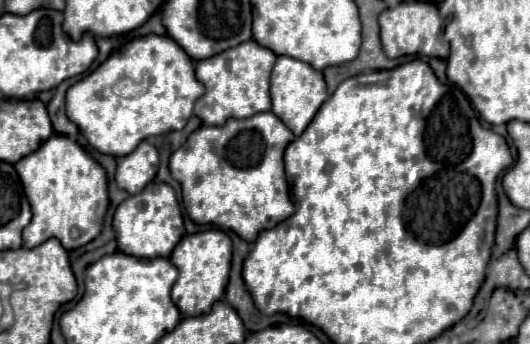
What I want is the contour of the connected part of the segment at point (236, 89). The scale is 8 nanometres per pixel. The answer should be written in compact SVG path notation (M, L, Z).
M254 39L244 41L216 57L208 57L196 63L196 77L206 87L206 93L196 101L194 113L202 119L204 125L224 125L228 117L244 119L256 113L270 109L270 71L276 61L276 55L258 45Z

